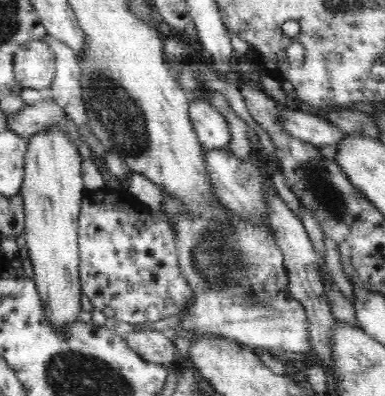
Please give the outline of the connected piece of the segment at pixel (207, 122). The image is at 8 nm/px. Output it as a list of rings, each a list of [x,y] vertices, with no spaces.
[[[190,99],[189,119],[206,150],[225,150],[231,142],[231,131],[225,117],[208,100]]]

